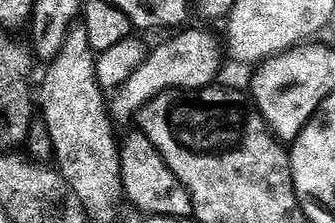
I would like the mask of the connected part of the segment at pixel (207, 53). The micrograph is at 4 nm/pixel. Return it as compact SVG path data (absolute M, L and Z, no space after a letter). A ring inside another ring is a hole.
M184 29L176 38L171 38L168 42L163 42L155 51L148 53L144 57L143 63L137 68L137 72L133 72L133 76L129 76L129 80L125 85L114 91L113 97L109 102L109 109L116 119L131 118L138 112L142 106L150 104L154 98L162 96L166 90L191 90L187 92L202 92L212 85L211 82L219 74L219 69L223 66L223 58L225 62L225 54L221 49L221 42L214 38L211 34L206 34L203 30Z

